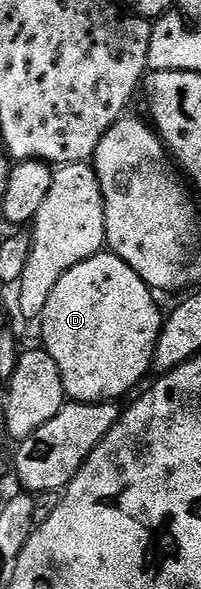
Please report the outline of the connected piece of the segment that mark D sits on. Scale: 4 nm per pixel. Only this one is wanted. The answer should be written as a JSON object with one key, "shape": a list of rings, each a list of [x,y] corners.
{"shape":[[[108,251],[96,253],[91,259],[71,267],[67,271],[67,275],[63,275],[63,279],[59,279],[59,283],[55,283],[55,291],[51,291],[51,299],[47,299],[47,307],[41,312],[39,318],[39,326],[41,325],[40,344],[49,352],[51,359],[55,359],[55,367],[59,367],[59,375],[63,379],[65,395],[70,402],[83,405],[120,402],[122,400],[120,397],[127,396],[148,375],[149,369],[151,373],[155,365],[157,340],[163,324],[163,309],[161,313],[161,309],[157,306],[157,301],[153,297],[156,297],[154,290],[150,289],[143,279],[139,279],[139,275],[135,271],[131,271],[131,267],[127,267],[127,263],[123,263],[123,259],[119,259]]]}

